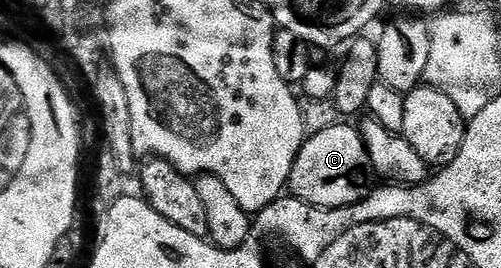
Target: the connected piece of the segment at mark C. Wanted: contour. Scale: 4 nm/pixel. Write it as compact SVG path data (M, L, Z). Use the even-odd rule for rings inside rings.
M338 123L306 136L287 186L288 192L315 209L345 209L366 201L375 188L375 174L360 128Z

